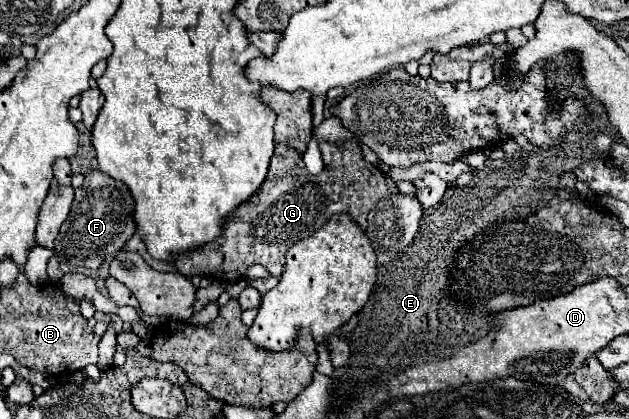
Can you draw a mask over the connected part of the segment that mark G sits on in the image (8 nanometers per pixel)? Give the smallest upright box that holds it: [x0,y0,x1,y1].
[174,142,400,282]

